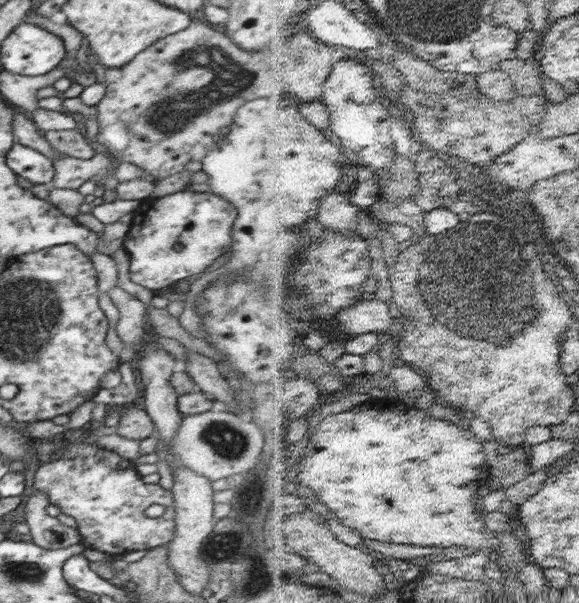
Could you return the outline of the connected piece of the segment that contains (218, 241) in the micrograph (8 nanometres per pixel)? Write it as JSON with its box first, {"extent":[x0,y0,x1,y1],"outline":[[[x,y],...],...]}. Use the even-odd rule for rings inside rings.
{"extent":[123,190,237,293],"outline":[[[185,190],[182,192],[173,192],[173,193],[157,193],[149,198],[145,198],[142,200],[142,206],[139,206],[133,212],[132,223],[129,231],[127,232],[126,237],[124,238],[123,247],[129,254],[129,273],[131,274],[131,281],[135,284],[138,284],[139,287],[143,286],[148,290],[151,290],[153,293],[158,293],[159,290],[162,289],[171,289],[171,285],[179,284],[183,287],[193,275],[197,275],[201,272],[204,272],[217,257],[220,257],[229,249],[229,245],[231,245],[231,227],[233,227],[233,223],[235,223],[235,219],[237,219],[237,209],[229,203],[229,201],[225,201],[219,195],[215,195],[210,192],[194,192],[192,190]]]}

